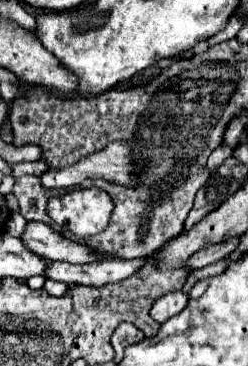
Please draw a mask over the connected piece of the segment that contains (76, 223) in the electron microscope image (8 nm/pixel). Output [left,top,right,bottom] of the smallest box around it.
[47,187,113,237]

